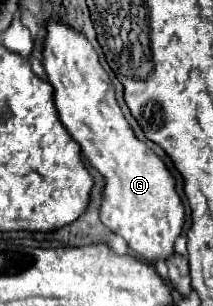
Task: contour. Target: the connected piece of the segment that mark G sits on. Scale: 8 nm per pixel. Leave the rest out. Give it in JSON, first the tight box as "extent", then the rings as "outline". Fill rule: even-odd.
{"extent":[43,21,185,263],"outline":[[[49,21],[47,25],[47,39],[45,39],[45,49],[43,49],[43,69],[49,77],[49,83],[53,85],[53,101],[59,111],[61,123],[65,125],[67,133],[79,143],[81,155],[85,161],[97,169],[103,179],[103,195],[101,195],[101,207],[99,207],[99,217],[107,225],[109,231],[121,235],[129,247],[133,249],[135,255],[139,255],[147,263],[155,263],[157,259],[167,259],[171,255],[173,243],[179,237],[183,223],[185,223],[185,209],[183,203],[175,191],[175,181],[161,157],[151,151],[143,141],[139,141],[127,123],[127,119],[121,113],[121,107],[115,99],[115,87],[105,73],[105,69],[99,63],[97,53],[93,51],[91,43],[83,37],[83,33],[75,31],[69,25],[63,25],[61,21]]]}

